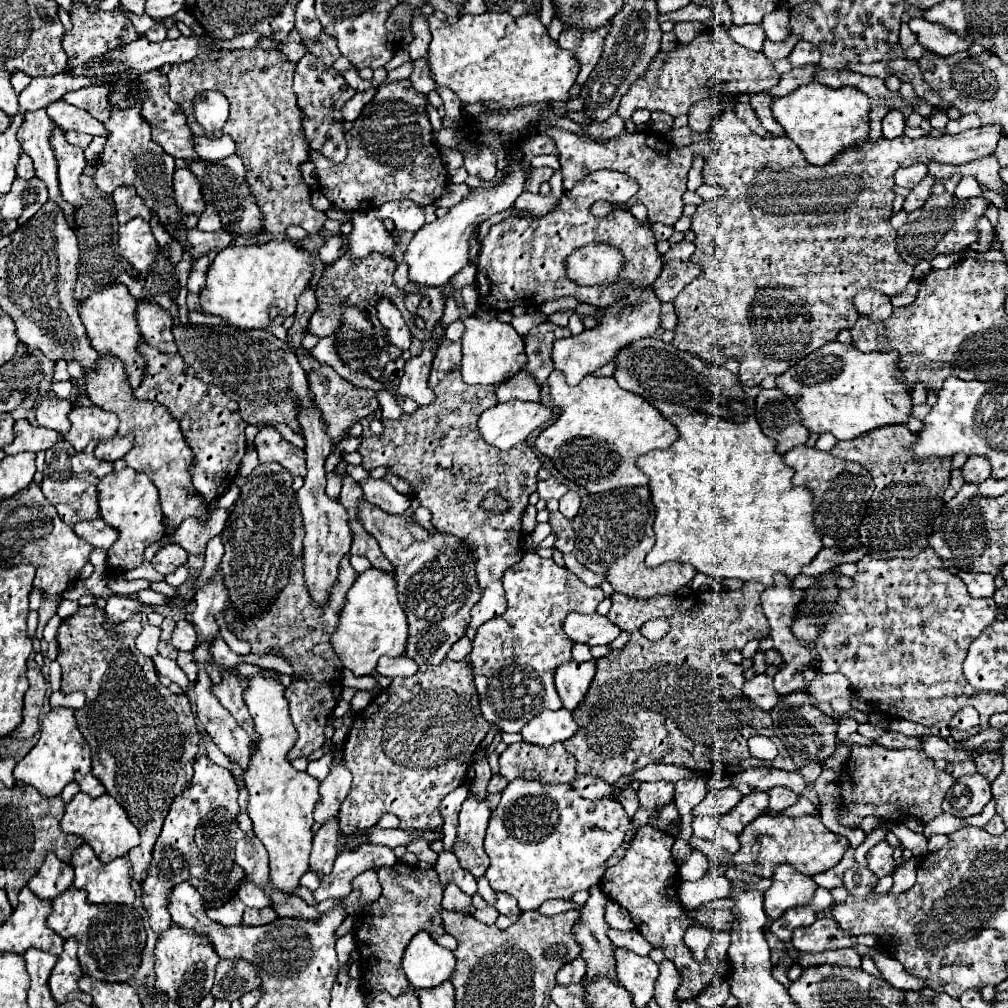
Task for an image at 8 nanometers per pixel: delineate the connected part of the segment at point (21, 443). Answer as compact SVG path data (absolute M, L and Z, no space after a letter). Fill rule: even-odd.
M17 420L15 422L15 440L5 446L5 454L19 454L25 450L31 452L39 452L39 450L49 450L51 446L55 446L55 442L59 440L59 434L49 430L49 428L41 428L41 426L31 426L27 420Z

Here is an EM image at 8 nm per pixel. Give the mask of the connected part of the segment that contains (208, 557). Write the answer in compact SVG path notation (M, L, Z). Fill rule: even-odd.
M213 536L213 538L207 542L207 548L205 548L205 566L203 566L203 570L201 570L201 576L199 576L193 592L195 592L197 588L201 588L203 584L209 582L209 578L213 576L213 572L217 570L219 562L221 562L221 558L223 558L223 542L221 542L221 536Z

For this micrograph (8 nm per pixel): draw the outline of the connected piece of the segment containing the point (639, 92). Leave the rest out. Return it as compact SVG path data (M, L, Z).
M723 26L705 28L693 42L677 42L675 50L667 54L659 52L653 58L645 74L635 80L629 92L621 98L619 116L627 120L635 110L645 108L649 112L667 112L677 118L681 114L687 114L691 104L709 98L715 84L721 84L721 92L727 90L729 94L757 94L775 86L779 78L781 76L775 72L773 62L763 52L753 52L739 46L735 40L729 38Z

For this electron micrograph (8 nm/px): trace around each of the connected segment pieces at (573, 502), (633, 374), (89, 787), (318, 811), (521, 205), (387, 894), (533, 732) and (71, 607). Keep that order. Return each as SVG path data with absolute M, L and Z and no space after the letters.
M567 492L567 494L559 500L559 512L561 512L565 518L573 520L573 516L575 516L577 510L579 510L579 504L581 504L579 494L577 494L577 492Z
M651 338L651 340L641 340L641 344L633 344L633 348L625 348L625 352L621 352L621 356L617 356L615 360L617 364L617 372L615 372L615 380L619 382L621 388L635 392L643 398L647 398L655 408L659 408L679 430L679 438L675 444L671 444L667 450L653 450L645 456L641 456L637 460L637 466L649 476L649 488L651 488L651 496L653 496L653 504L657 510L657 518L655 518L655 546L653 550L647 554L647 566L655 568L661 566L669 560L677 560L677 562L687 562L691 566L695 566L699 572L713 576L714 579L739 579L742 581L757 580L765 586L773 586L773 574L779 572L783 576L787 576L789 580L793 580L797 574L801 574L801 568L811 564L813 558L819 554L819 550L823 548L821 538L823 534L817 534L817 526L813 524L813 516L815 516L815 508L813 508L813 494L807 488L795 486L791 482L793 478L793 468L789 468L783 462L783 456L775 452L775 440L767 438L755 418L755 400L749 398L745 394L745 390L739 384L739 378L735 374L731 374L727 368L717 368L717 366L709 366L705 364L701 358L689 354L689 352L677 352L677 348L673 348L673 344L665 344L659 338Z
M87 774L87 776L81 776L79 780L79 786L81 786L81 790L85 792L85 794L89 794L89 796L93 796L93 798L97 798L97 796L101 796L101 794L105 794L105 786L93 776L93 774Z
M337 748L331 764L331 772L319 784L319 802L313 810L313 816L319 824L325 824L331 816L337 816L341 808L341 800L345 800L351 786L351 772L345 768L343 750Z
M555 172L553 190L551 190L549 196L543 196L543 194L531 194L531 192L525 190L525 192L515 200L515 206L513 206L513 208L517 210L517 214L523 212L523 210L527 210L531 216L543 216L545 212L553 210L553 208L561 202L563 194L565 194L565 190L563 190L563 184L561 184L561 174Z
M397 862L389 868L379 868L379 882L383 886L383 894L375 902L361 906L361 912L355 916L357 924L353 934L355 948L359 952L361 986L365 992L383 990L399 996L409 988L401 968L401 958L409 940L421 930L425 930L433 940L445 934L441 924L443 886L437 880L437 872L433 868L423 870L403 862Z
M545 710L533 720L529 720L521 734L523 740L537 746L551 746L553 742L565 742L577 732L577 724L569 710Z
M61 600L61 604L59 604L59 608L57 608L57 614L59 614L59 618L69 618L69 616L73 616L75 612L77 612L77 608L79 608L79 602L69 602L69 600Z

